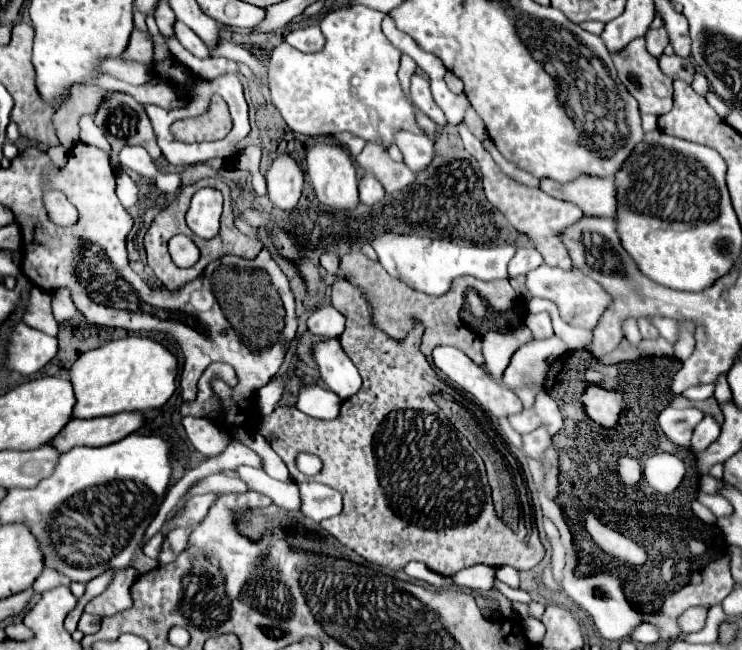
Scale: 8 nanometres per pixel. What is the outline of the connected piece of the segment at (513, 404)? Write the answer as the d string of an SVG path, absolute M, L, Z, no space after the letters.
M436 346L434 352L432 352L432 360L452 382L462 386L466 392L474 394L480 400L480 404L484 406L484 410L490 412L492 416L500 418L500 416L510 416L510 414L516 414L516 412L522 410L520 398L512 390L508 390L504 384L492 380L492 376L482 366L474 364L462 350L458 350L454 346Z

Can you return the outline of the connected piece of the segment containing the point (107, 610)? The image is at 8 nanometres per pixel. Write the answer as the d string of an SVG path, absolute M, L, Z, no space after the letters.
M128 568L126 572L116 570L108 588L86 604L86 612L104 618L132 608L130 588L132 588L132 582L136 582L136 578L138 578L138 572L134 568Z

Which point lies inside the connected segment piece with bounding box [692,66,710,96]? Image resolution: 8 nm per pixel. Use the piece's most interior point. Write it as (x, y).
(700, 84)

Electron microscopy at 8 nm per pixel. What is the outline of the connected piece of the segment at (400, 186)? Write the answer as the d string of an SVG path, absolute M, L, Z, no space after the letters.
M366 144L360 156L356 156L356 162L366 172L372 172L388 194L400 192L414 182L414 172L404 162L394 162L388 156L388 150L380 148L380 144Z

